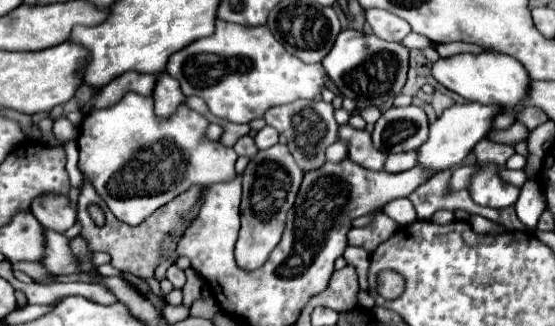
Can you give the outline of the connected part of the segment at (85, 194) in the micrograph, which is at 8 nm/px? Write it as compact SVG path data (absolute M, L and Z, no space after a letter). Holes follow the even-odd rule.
M84 179L84 185L82 185L82 191L80 191L80 199L78 199L78 221L84 227L82 237L86 237L88 247L92 251L106 251L112 257L112 265L118 267L120 271L132 273L132 275L142 277L142 279L152 277L154 275L154 269L156 269L156 265L160 261L160 243L162 243L162 239L170 231L174 231L176 227L178 227L178 233L180 235L184 233L184 223L178 221L178 219L182 217L182 213L186 213L196 203L198 195L200 195L200 187L198 185L192 185L186 193L180 193L178 197L174 197L174 201L170 201L168 205L162 205L162 209L156 209L144 223L132 227L132 225L126 225L126 223L118 221L110 213L110 209L106 207L106 203L98 197L98 193L94 191L94 187ZM92 203L98 205L104 211L104 215L106 215L104 227L96 227L94 225L94 221L92 221L92 217L88 213L88 205L92 205Z

